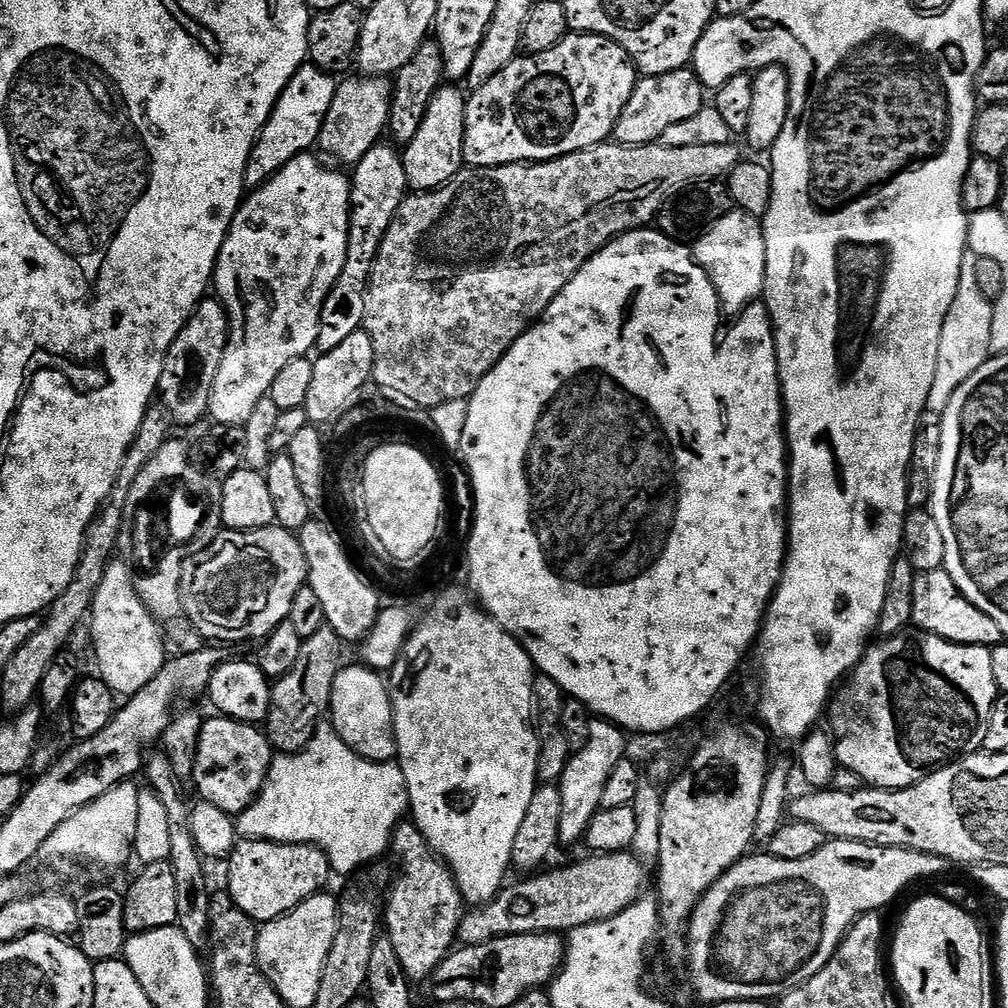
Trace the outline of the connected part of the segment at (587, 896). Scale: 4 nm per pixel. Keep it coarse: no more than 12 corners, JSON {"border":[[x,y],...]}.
{"border":[[631,851],[509,883],[460,919],[461,945],[567,934],[645,895]]}

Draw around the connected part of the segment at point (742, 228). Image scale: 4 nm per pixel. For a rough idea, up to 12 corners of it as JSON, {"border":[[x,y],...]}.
{"border":[[739,210],[696,239],[725,317],[763,297],[764,225]]}

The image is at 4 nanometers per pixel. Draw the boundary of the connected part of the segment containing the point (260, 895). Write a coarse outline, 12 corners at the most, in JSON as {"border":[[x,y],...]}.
{"border":[[237,839],[231,900],[269,924],[330,877],[312,844]]}

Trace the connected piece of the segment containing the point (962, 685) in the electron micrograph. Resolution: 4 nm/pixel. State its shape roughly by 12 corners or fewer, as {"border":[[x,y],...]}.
{"border":[[905,630],[826,708],[836,762],[909,788],[984,747],[990,651]]}

